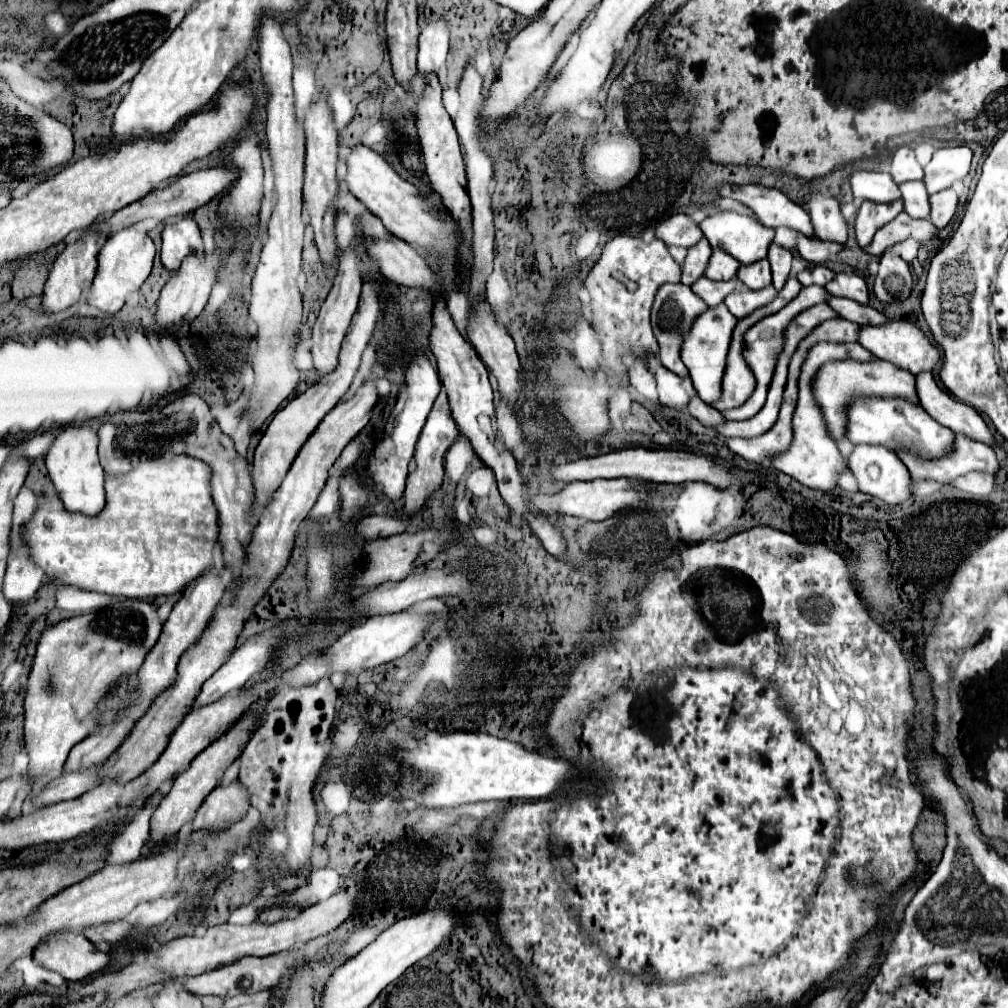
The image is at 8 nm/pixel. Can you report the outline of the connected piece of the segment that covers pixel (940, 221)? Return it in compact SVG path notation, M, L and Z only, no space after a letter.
M944 189L944 191L930 195L930 207L932 207L930 221L938 229L946 227L956 211L956 205L958 205L958 195L954 193L954 189Z

